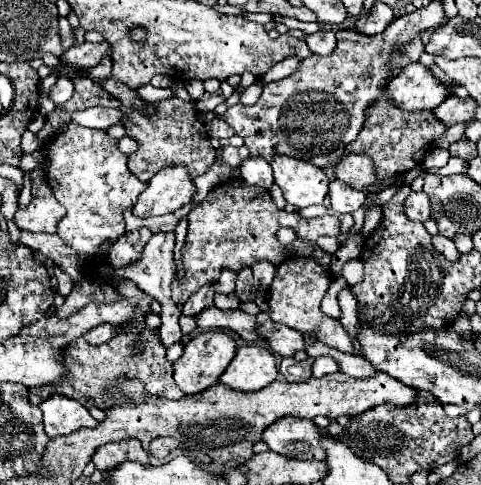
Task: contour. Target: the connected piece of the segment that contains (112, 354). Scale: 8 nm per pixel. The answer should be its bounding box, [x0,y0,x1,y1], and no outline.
[29,327,183,409]

